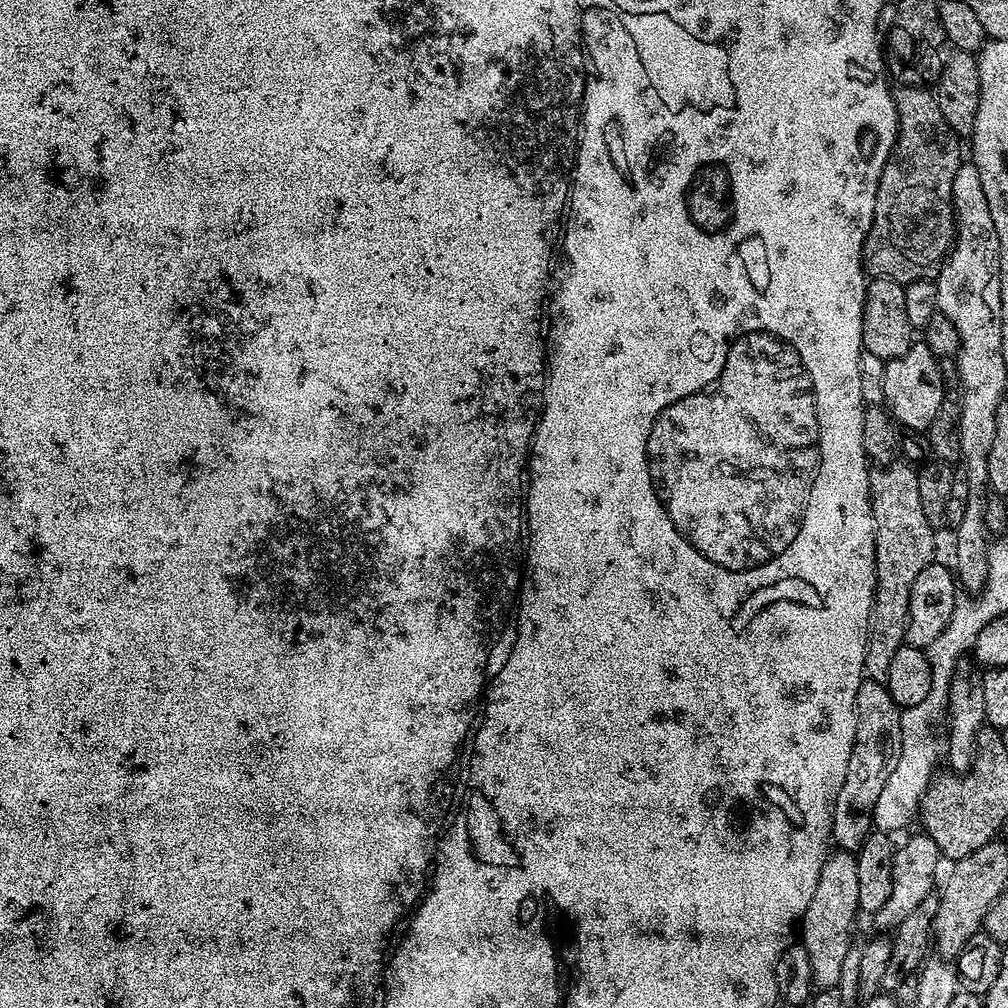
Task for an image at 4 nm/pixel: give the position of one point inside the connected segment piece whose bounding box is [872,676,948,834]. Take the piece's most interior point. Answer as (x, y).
(899, 803)

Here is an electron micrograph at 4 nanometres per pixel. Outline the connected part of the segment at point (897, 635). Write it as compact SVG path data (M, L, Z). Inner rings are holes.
M893 462L883 466L876 466L870 472L870 490L872 491L872 513L874 514L874 522L876 523L876 602L872 606L872 618L874 621L874 630L868 634L868 653L864 659L864 671L867 679L876 680L882 685L886 685L886 673L890 671L890 662L894 658L894 650L898 650L901 644L905 643L904 631L908 625L908 607L910 606L910 594L914 578L918 578L918 574L922 574L922 570L927 564L933 563L936 552L936 536L934 526L926 518L926 514L922 514L922 501L918 495L918 478L916 477L917 469L908 462Z

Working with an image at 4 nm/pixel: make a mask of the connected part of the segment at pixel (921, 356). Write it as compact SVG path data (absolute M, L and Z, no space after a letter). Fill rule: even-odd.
M914 342L906 354L886 363L884 404L901 429L924 432L930 427L945 407L944 387L946 381L941 361L923 342Z

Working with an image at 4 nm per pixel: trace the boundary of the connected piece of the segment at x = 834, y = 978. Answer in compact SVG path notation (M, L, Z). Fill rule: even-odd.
M836 850L829 855L822 866L818 886L804 911L804 919L798 925L799 935L806 954L810 954L812 983L817 989L837 987L842 978L842 961L848 951L854 947L852 927L860 912L858 902L858 870L856 858L851 852Z

